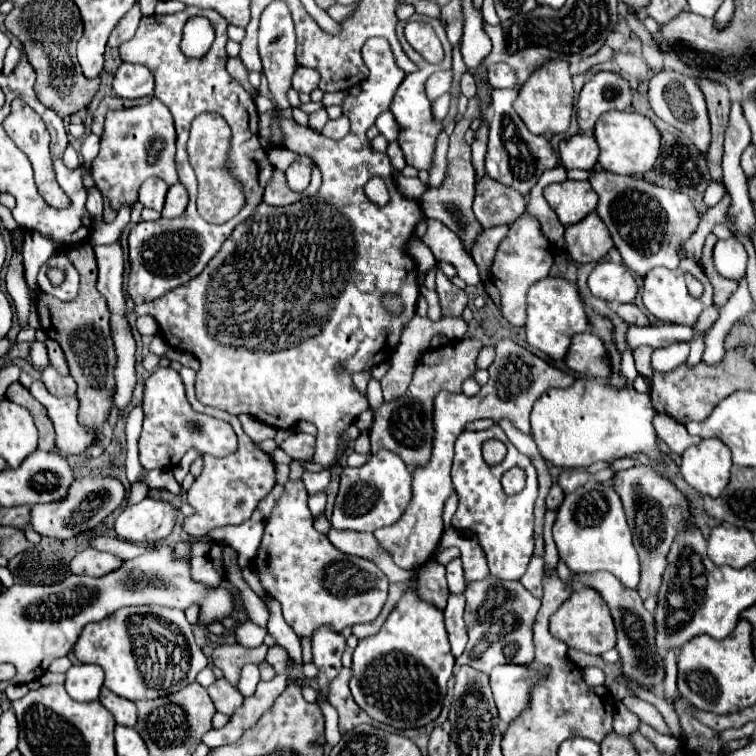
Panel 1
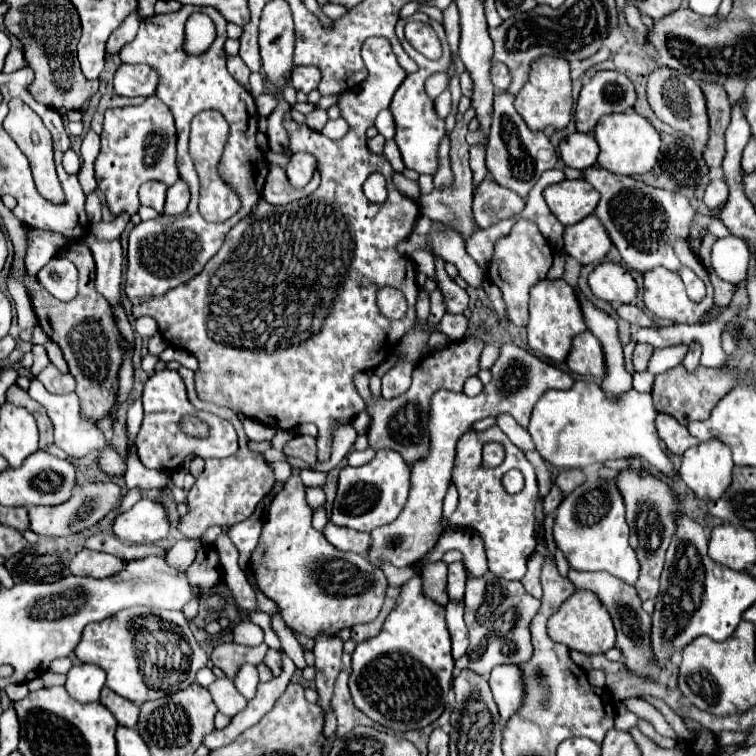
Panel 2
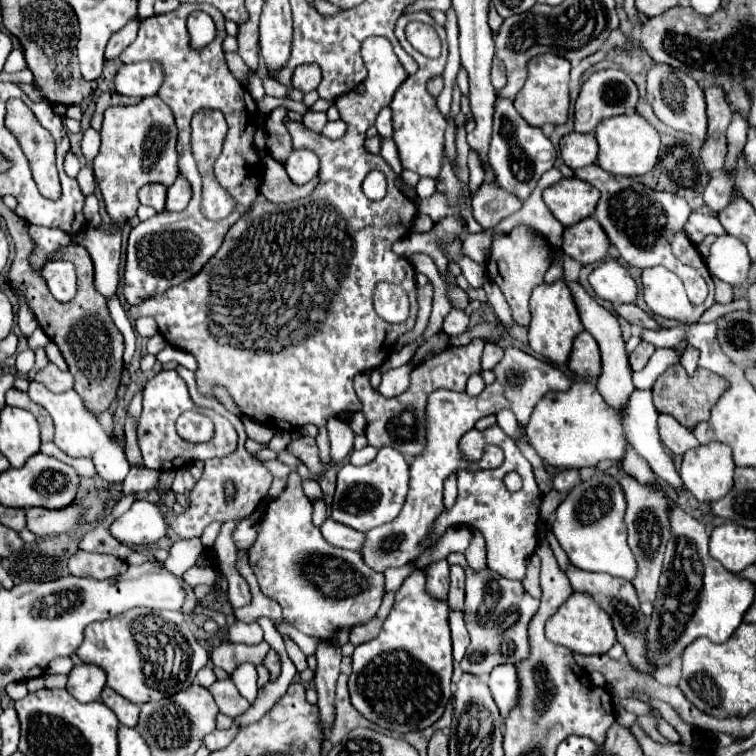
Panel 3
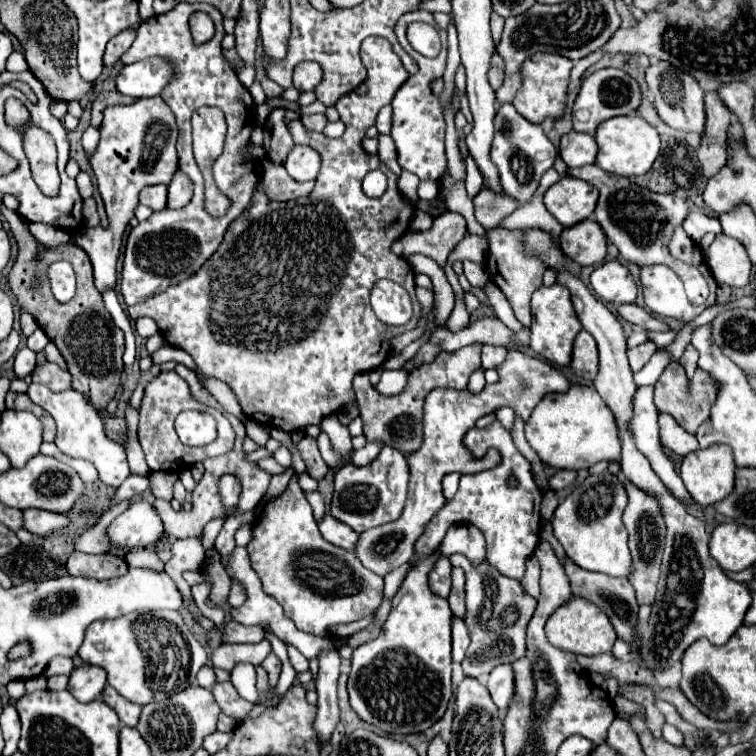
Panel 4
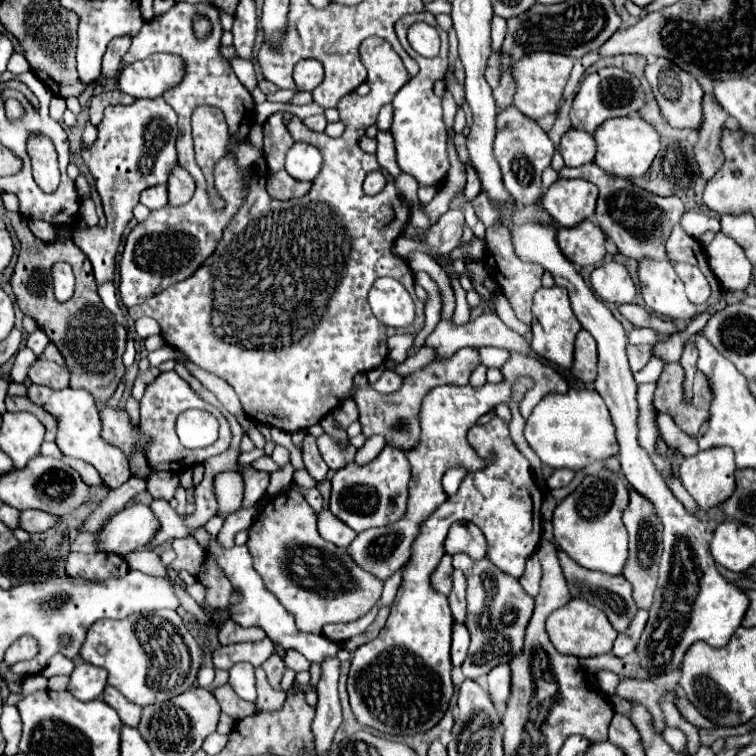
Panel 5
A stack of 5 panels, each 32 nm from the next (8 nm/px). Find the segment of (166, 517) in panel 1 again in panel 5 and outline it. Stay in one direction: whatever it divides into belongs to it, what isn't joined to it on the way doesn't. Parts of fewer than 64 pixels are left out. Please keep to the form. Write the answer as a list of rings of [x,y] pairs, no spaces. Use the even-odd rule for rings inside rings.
[[[132,504],[116,514],[100,534],[100,550],[126,556],[156,538],[160,522],[150,506]]]

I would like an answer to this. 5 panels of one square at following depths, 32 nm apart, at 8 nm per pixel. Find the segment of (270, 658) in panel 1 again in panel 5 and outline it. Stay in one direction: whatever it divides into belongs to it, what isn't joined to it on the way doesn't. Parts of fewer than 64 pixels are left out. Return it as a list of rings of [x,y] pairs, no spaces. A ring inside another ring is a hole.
[[[272,654],[272,656],[262,664],[262,668],[264,668],[266,674],[268,674],[268,682],[270,682],[270,686],[278,690],[278,686],[280,686],[280,678],[282,678],[282,672],[284,672],[284,662],[282,662],[276,654]]]

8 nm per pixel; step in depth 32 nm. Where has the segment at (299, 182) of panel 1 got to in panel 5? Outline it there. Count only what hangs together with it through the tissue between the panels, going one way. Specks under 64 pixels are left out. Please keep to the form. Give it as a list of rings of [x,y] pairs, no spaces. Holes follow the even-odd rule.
[[[296,142],[286,156],[286,170],[290,172],[292,178],[302,182],[314,180],[316,174],[320,172],[320,166],[322,166],[320,152],[306,142]]]

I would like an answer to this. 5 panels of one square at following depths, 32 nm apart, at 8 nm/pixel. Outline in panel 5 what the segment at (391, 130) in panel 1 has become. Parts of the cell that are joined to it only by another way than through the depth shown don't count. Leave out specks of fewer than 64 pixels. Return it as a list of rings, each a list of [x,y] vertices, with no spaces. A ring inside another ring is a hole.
[[[388,104],[388,106],[384,106],[384,108],[380,110],[376,126],[378,126],[382,132],[388,132],[388,130],[390,130],[390,124],[392,124],[392,112],[390,112],[390,104]]]

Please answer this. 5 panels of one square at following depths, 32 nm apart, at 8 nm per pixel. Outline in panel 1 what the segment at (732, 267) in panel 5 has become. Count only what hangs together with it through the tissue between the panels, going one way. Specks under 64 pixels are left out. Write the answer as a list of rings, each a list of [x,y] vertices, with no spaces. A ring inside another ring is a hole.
[[[736,238],[716,242],[716,246],[714,246],[714,264],[716,264],[716,270],[722,276],[726,276],[730,280],[738,280],[740,276],[744,276],[746,260],[748,260],[748,254]]]

